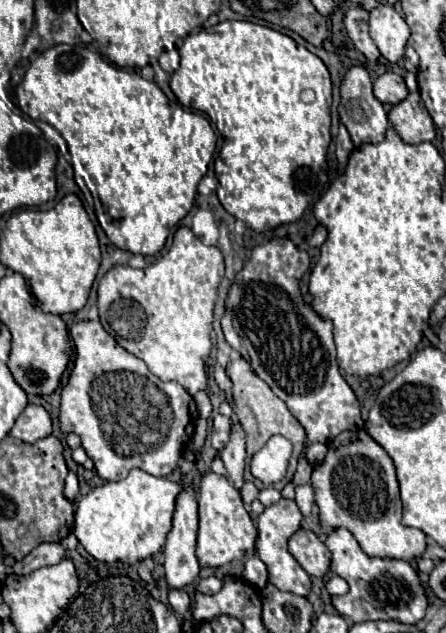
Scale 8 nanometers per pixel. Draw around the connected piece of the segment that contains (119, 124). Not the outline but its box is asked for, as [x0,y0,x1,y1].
[17,44,217,254]

